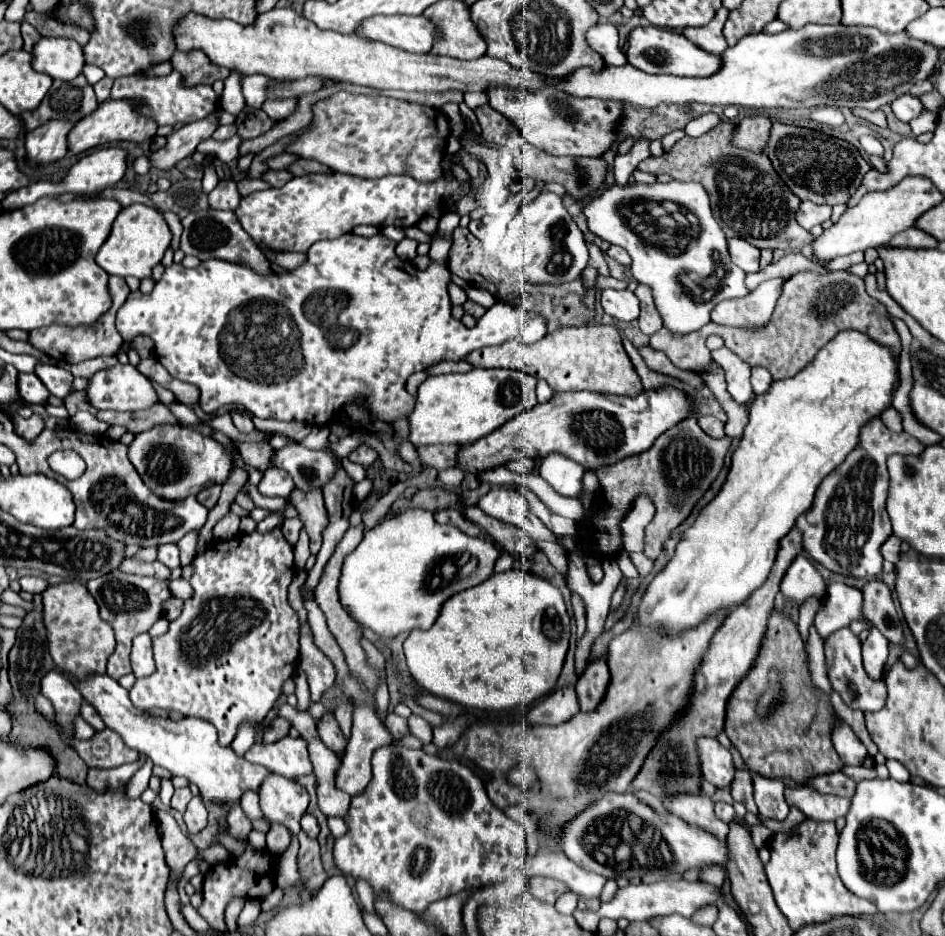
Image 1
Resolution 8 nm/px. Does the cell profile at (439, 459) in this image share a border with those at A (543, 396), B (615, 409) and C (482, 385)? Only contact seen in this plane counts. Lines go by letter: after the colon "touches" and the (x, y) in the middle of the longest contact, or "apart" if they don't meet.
A: apart
B: touches (457, 457)
C: touches (439, 444)

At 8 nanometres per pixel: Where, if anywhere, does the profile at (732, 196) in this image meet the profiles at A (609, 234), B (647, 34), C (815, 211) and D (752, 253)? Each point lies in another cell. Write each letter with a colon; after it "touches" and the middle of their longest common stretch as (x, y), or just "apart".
A: touches (708, 199)
B: apart
C: touches (797, 221)
D: touches (746, 241)

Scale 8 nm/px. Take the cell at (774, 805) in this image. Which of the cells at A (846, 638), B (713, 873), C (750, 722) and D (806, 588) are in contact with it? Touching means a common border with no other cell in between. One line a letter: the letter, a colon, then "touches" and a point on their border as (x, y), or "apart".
A: apart
B: apart
C: touches (769, 778)
D: apart

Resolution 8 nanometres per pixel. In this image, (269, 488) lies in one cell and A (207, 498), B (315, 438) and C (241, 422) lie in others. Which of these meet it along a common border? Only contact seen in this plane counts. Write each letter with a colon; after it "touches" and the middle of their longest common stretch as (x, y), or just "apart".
A: apart
B: apart
C: apart

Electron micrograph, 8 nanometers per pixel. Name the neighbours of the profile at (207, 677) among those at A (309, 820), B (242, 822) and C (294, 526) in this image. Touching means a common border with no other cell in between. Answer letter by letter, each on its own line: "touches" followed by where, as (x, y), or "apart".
A: apart
B: apart
C: touches (285, 538)

